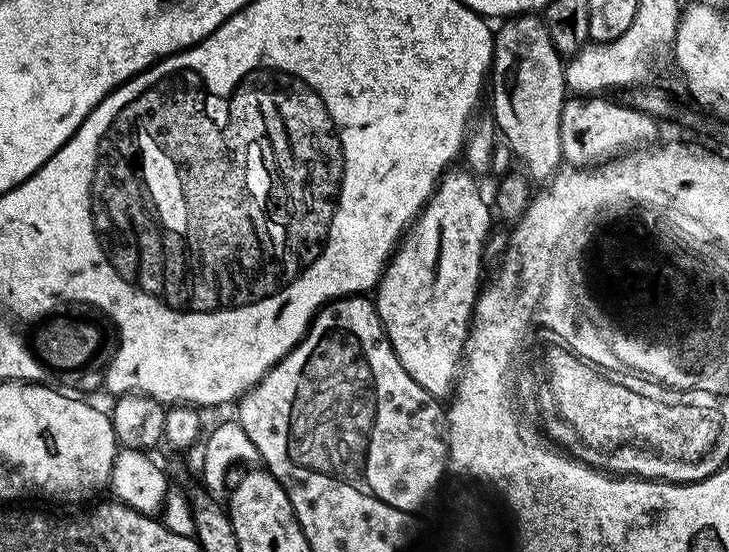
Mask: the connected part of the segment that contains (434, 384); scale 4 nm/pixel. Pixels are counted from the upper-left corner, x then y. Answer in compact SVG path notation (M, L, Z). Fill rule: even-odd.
M449 170L440 177L436 191L397 244L374 289L374 303L394 354L398 354L398 362L406 366L406 374L410 374L422 390L437 398L451 397L456 387L472 313L476 310L476 297L482 291L480 271L486 267L484 243L494 228L494 212L476 185L479 184L477 177L467 170L456 171Z

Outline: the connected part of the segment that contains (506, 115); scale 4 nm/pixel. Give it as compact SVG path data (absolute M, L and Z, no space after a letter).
M539 15L514 16L501 24L504 25L500 29L495 29L492 45L490 111L499 135L512 148L524 175L532 182L548 182L561 171L564 159L559 127L566 99L565 61L554 50L554 42L550 42Z

